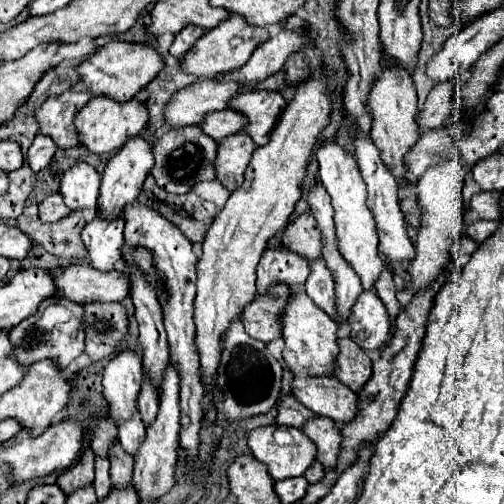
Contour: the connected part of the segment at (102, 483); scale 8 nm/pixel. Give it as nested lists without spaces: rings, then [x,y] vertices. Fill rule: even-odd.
[[[96,458],[96,478],[94,478],[94,490],[98,500],[108,498],[112,490],[112,480],[110,480],[110,462],[106,458]]]

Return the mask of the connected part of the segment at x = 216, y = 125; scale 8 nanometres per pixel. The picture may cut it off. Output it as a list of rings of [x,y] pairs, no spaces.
[[[224,110],[224,112],[212,112],[212,116],[208,116],[208,120],[204,120],[202,128],[204,132],[208,132],[208,136],[212,136],[214,140],[224,140],[226,136],[244,132],[244,128],[250,122],[246,120],[244,114],[236,112],[236,110]]]

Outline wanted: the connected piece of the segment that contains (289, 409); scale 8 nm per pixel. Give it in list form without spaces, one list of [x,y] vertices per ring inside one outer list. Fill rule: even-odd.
[[[284,396],[284,400],[278,402],[278,416],[276,416],[276,424],[282,426],[296,426],[302,428],[308,418],[316,418],[316,414],[312,410],[308,410],[306,406],[298,404],[298,400],[294,396]]]

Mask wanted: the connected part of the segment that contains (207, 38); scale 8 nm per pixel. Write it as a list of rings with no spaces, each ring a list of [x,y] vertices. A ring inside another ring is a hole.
[[[234,14],[232,18],[220,22],[216,28],[206,30],[206,34],[192,48],[192,52],[184,56],[182,68],[188,74],[196,74],[198,78],[216,78],[218,74],[226,74],[226,72],[232,72],[244,66],[248,62],[248,56],[252,56],[254,48],[264,44],[264,40],[268,38],[270,38],[270,32],[266,28],[252,26],[246,20],[242,20],[242,16]]]

